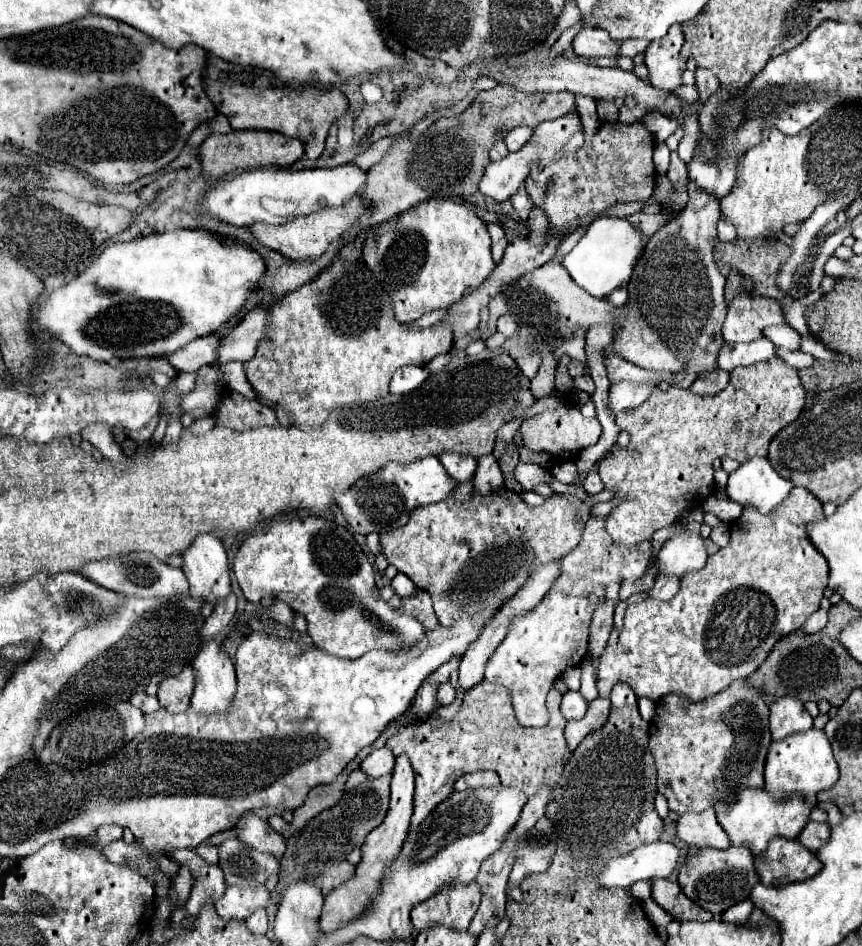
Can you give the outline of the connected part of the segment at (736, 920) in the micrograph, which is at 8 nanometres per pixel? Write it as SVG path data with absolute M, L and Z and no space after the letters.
M744 900L740 904L734 904L732 908L728 908L724 914L722 914L722 920L724 922L732 922L732 924L744 924L750 914L752 914L752 902L750 900Z

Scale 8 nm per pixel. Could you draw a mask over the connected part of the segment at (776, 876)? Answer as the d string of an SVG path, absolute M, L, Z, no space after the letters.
M772 838L766 852L754 860L756 874L766 886L786 886L792 882L802 882L820 872L822 862L814 852L800 846L798 840Z

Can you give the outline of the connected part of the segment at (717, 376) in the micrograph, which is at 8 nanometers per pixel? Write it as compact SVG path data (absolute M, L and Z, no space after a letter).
M716 368L712 372L700 374L700 378L698 378L700 382L694 382L694 386L690 390L696 394L718 394L728 384L728 378L730 378L728 372Z

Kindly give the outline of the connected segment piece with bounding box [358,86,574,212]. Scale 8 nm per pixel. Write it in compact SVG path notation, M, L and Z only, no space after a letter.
M504 86L480 92L462 114L438 118L414 140L398 138L384 158L366 172L366 184L358 196L368 200L372 208L380 202L396 202L400 212L410 208L408 200L412 200L412 206L416 206L426 198L468 198L470 194L478 192L478 182L488 166L488 152L496 140L504 140L504 136L516 126L526 124L536 128L544 120L566 116L572 106L574 94L568 92L524 94Z

